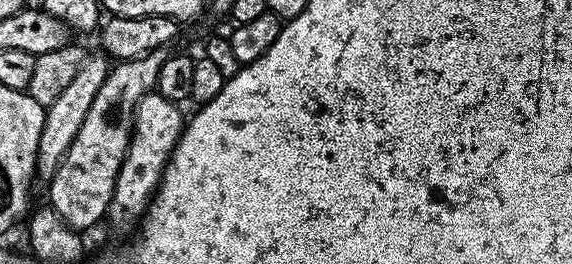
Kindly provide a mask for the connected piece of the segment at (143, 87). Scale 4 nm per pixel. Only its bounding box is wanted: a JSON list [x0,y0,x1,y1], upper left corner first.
[49,50,164,232]

